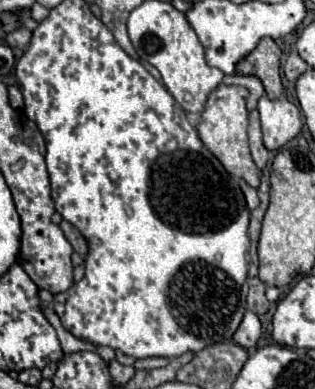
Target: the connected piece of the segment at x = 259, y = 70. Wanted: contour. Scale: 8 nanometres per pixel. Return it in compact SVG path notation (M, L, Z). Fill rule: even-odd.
M262 38L252 54L238 64L238 74L254 74L262 80L270 98L280 98L280 48L272 38Z

